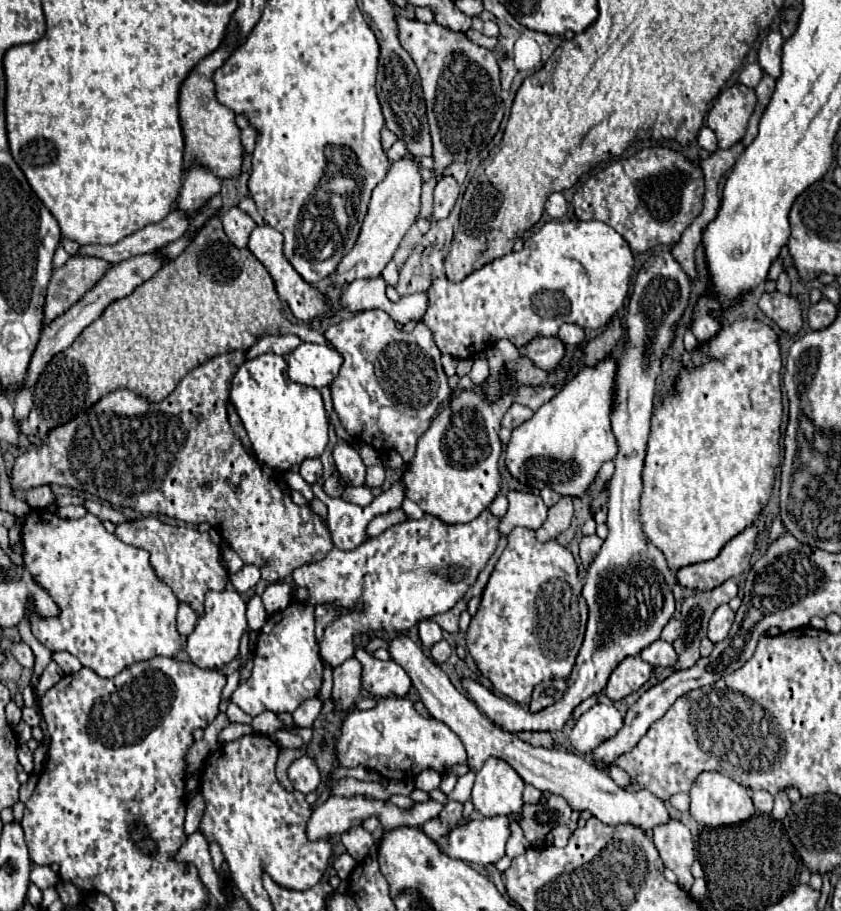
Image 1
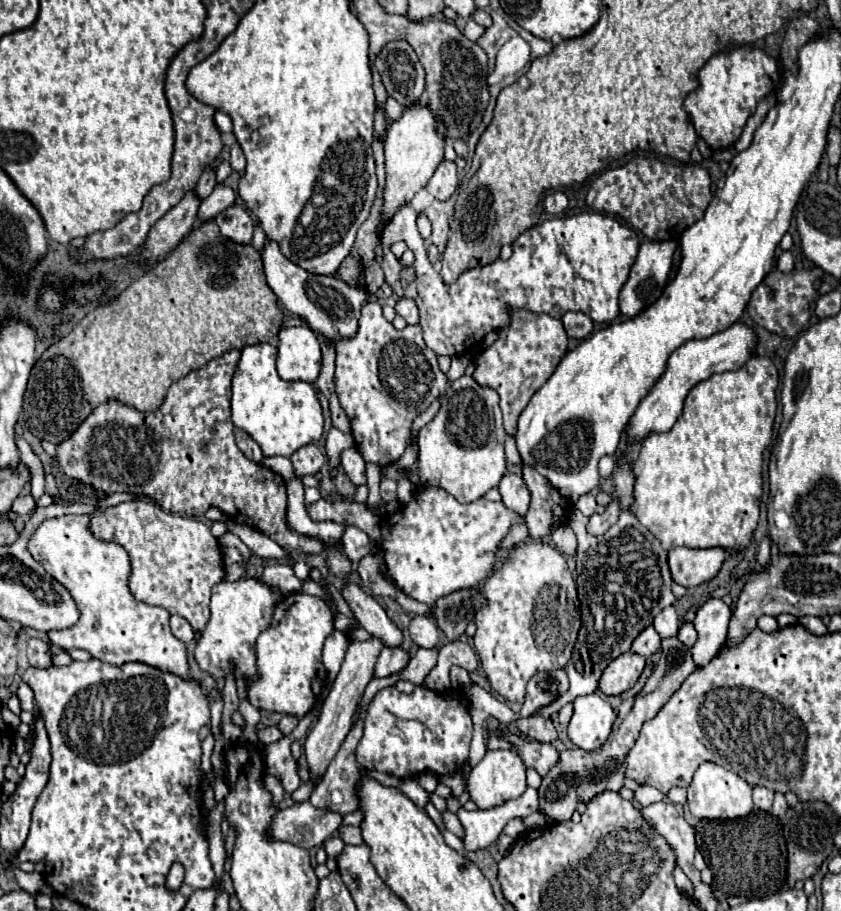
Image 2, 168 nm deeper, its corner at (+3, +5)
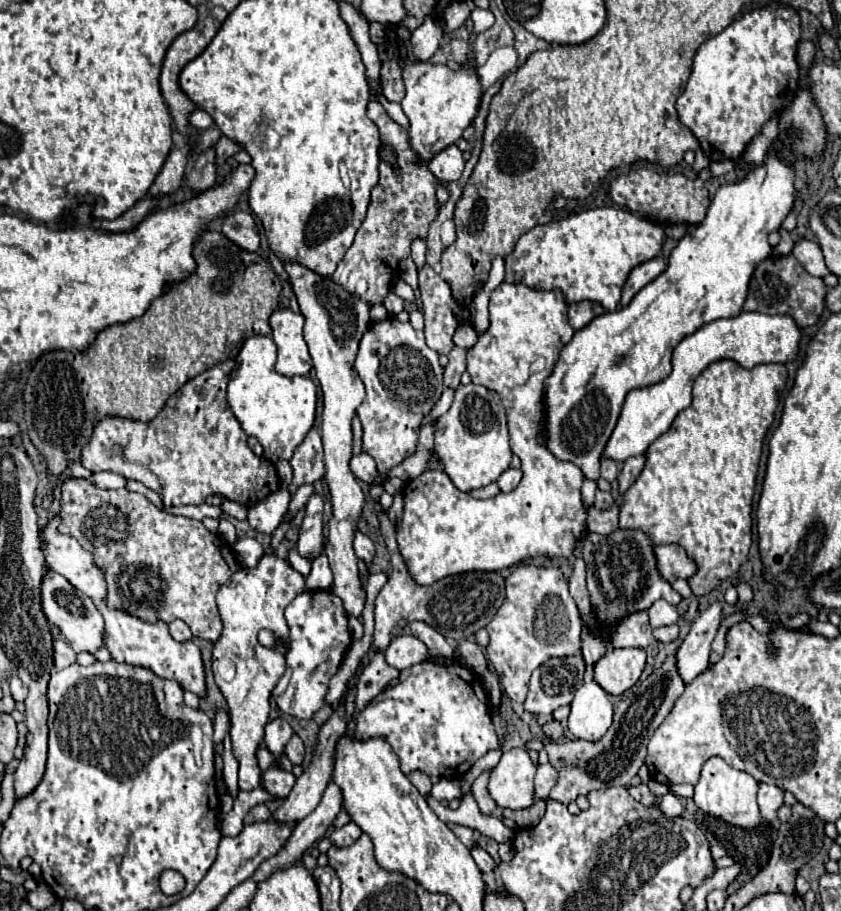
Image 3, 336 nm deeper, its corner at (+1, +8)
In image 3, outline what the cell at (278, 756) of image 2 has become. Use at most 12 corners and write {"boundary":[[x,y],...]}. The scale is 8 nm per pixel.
{"boundary":[[284,769],[262,773],[264,789],[278,799],[288,797],[296,777]]}

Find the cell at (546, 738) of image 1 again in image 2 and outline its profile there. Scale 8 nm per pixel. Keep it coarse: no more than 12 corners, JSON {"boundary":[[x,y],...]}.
{"boundary":[[540,716],[518,718],[522,734],[540,742],[558,738],[552,720]]}

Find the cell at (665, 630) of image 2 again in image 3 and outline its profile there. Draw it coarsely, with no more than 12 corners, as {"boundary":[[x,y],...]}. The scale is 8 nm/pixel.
{"boundary":[[654,601],[648,609],[650,625],[662,627],[678,621],[676,607]]}

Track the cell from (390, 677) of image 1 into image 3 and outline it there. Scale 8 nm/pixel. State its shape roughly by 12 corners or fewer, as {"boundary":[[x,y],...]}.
{"boundary":[[398,635],[386,649],[386,661],[408,669],[426,661],[428,647]]}

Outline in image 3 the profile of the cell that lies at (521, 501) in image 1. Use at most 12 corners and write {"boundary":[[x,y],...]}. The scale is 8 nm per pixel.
{"boundary":[[514,467],[498,477],[500,491],[516,489],[522,479],[522,471]]}

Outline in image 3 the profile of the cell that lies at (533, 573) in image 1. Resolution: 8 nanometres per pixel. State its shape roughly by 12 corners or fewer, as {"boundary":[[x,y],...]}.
{"boundary":[[518,565],[486,625],[512,701],[530,673],[580,653],[582,619],[558,567]]}

